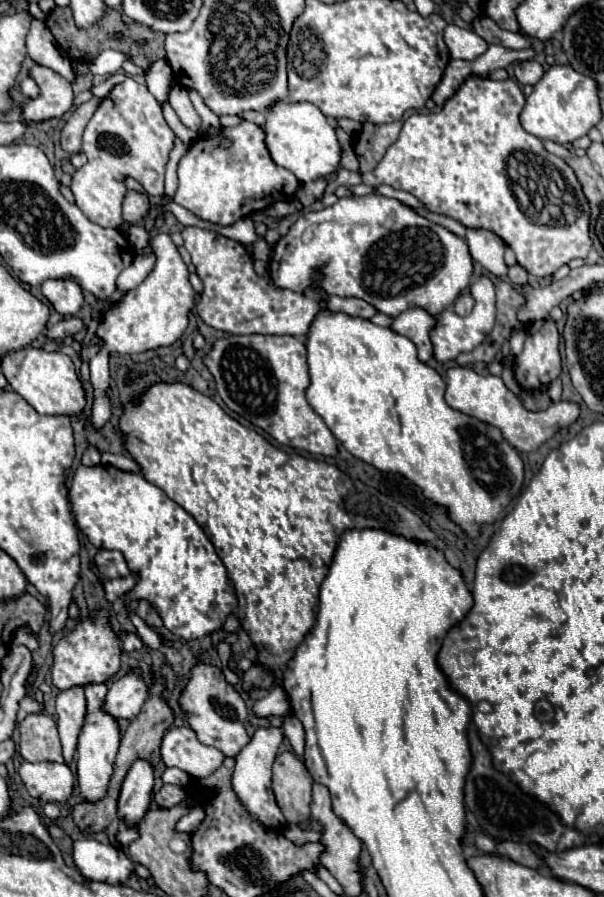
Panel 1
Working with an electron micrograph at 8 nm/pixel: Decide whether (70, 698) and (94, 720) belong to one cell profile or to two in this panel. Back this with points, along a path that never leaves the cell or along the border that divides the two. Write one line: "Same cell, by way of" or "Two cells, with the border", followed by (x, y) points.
Two cells, with the border (75, 758), (78, 736), (81, 732), (81, 729), (83, 728), (83, 723), (86, 715), (86, 697), (84, 694), (84, 686)

